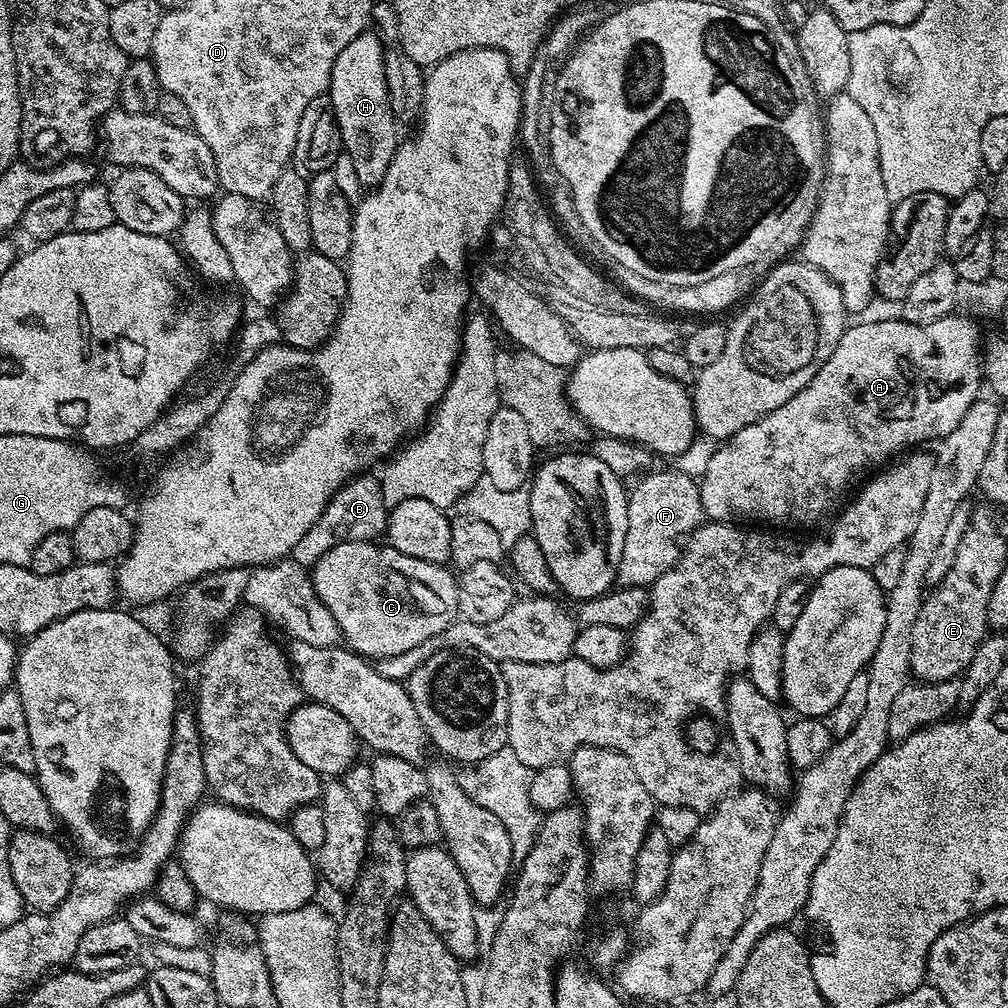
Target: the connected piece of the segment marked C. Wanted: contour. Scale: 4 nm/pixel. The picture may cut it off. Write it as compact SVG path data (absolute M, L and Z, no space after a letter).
M348 541L334 546L316 564L313 564L310 568L310 575L316 596L326 606L326 610L330 610L330 614L334 614L334 622L338 622L343 643L351 651L355 652L357 656L362 656L369 661L375 662L382 658L406 654L406 650L414 650L414 646L422 646L423 644L435 641L435 636L440 636L443 632L445 635L451 629L452 625L457 623L460 610L458 606L458 580L455 575L451 576L447 572L448 570L445 565L422 562L422 558L410 558L410 554L402 554L398 550L394 550L392 547L385 546L380 542Z

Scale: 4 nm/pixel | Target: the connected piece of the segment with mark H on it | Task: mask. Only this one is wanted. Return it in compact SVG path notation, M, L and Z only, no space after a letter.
M365 30L338 54L331 67L328 95L334 106L341 147L353 159L354 170L364 188L380 184L400 141L400 134L396 132L398 122L389 106L385 51L383 39L375 31Z

